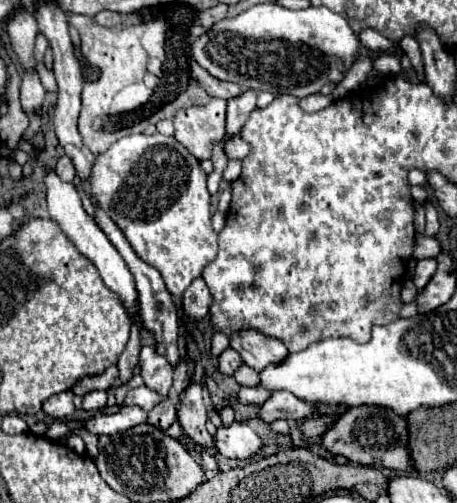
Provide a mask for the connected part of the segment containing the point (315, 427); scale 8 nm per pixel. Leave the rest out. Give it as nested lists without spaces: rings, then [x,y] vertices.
[[[319,416],[319,418],[309,418],[305,420],[299,428],[305,436],[321,436],[329,430],[329,426],[335,422],[335,416]]]

